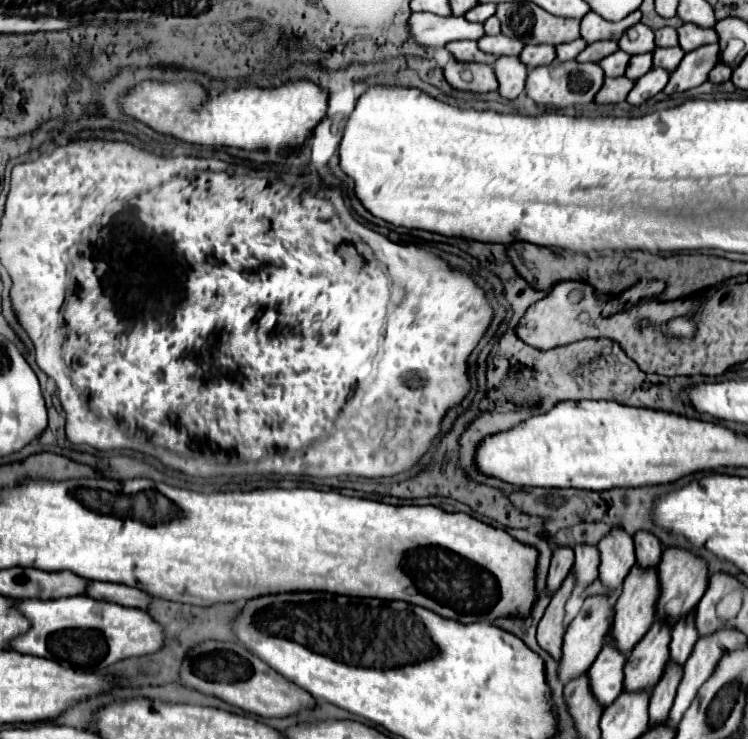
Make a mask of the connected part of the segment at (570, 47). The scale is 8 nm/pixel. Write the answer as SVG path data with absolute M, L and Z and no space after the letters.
M574 40L574 42L566 42L566 44L560 44L556 46L556 60L558 62L568 62L568 60L574 60L582 50L586 48L584 40Z

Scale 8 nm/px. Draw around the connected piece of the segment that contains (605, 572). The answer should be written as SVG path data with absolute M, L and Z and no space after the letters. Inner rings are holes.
M612 528L600 542L600 580L608 588L618 588L628 570L636 564L634 556L634 540L622 528Z

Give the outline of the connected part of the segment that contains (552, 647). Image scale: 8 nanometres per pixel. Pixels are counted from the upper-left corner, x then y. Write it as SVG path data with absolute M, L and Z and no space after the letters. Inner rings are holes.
M574 572L568 574L568 578L562 582L560 590L552 596L540 624L538 624L538 644L550 654L554 656L554 660L560 662L562 658L562 640L564 640L564 632L566 632L566 626L564 626L564 616L566 616L566 610L564 610L564 604L568 602L572 590L574 590Z

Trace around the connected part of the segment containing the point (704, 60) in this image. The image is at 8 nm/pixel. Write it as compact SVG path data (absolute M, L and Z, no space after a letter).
M700 46L684 56L680 66L670 74L670 80L664 88L666 94L672 92L686 92L690 88L696 88L708 80L708 72L718 64L720 46Z

